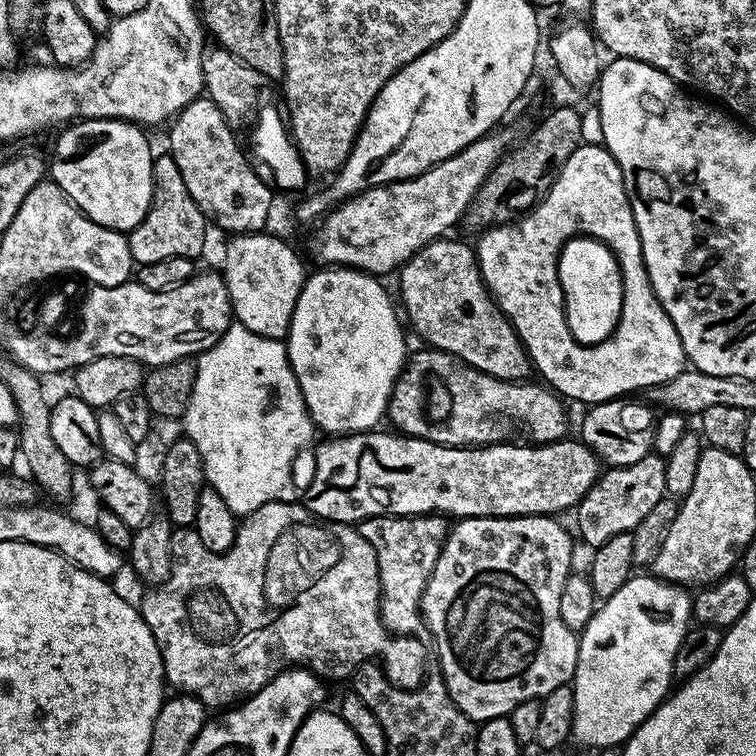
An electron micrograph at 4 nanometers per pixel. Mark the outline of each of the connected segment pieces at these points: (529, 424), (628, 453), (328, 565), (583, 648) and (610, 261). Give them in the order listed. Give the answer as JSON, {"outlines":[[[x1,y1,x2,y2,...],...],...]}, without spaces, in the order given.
{"outlines":[[[427,351,411,353,410,359,405,363,404,371,396,380,392,396,388,399,387,419,389,421,392,419,397,424,395,427,403,435,444,444,447,448,470,448,501,443,507,437,504,435,511,430,512,424,521,424,537,444,550,444,569,435,565,401,552,388,540,382,532,384,533,382,499,380,490,374,471,368,469,364,465,364,448,352]],[[617,398,603,400,600,404,591,405,580,424,579,439,605,465,621,468,627,464,638,462,638,458,649,455,656,443,657,413,652,413,640,398]],[[296,502,290,504,276,503,274,504,274,510,266,510,266,512,284,512,284,524,286,522,292,522,284,532,280,532,268,554,266,554,266,560,268,560,268,572,266,572,266,582,260,590,260,596,258,592,254,592,260,584,256,580,248,580,248,578,222,578,222,580,228,580,228,582,222,582,224,590,218,586,218,582,212,582,208,584,202,582,198,586,192,586,192,590,184,596,184,618,188,622,188,628,192,632,192,640,190,640,190,646,188,648,188,632,182,632,180,628,158,628,158,614,160,614,160,608,154,608,154,596,150,595,150,600,142,600,140,604,141,612,144,615,144,621,146,626,150,626,150,630,154,634,154,638,158,642,160,647,160,657,164,663,164,679,169,685,172,684,181,693,189,696,197,696,200,700,203,700,205,705,212,706,212,704,224,704,220,706,235,706,245,700,248,697,253,696,258,690,262,690,273,680,279,672,287,672,290,668,297,666,306,668,310,672,316,673,317,676,323,678,325,681,331,682,331,680,340,680,343,678,351,677,352,673,357,671,361,666,375,661,376,655,379,652,384,652,388,648,388,639,390,639,389,633,386,631,384,622,382,619,382,593,380,591,380,567,378,566,378,558,376,557,376,551,374,546,370,546,370,542,366,542,366,538,362,538,362,534,353,525,350,524,333,524,331,520,320,520,314,513,309,512,304,507,303,503]],[[633,574,608,600,597,607,584,631,579,633,580,653,576,675,571,682,574,694,574,718,572,736,588,748,612,748,623,745,635,732,636,727,647,716,663,704,673,687,676,670,676,655,690,630,694,617,692,614,693,594,687,587,669,584,655,574,639,576]],[[590,236,567,240,560,252,556,280,566,325,578,343,600,343,615,331,626,299,626,276,617,253,604,241]]]}

